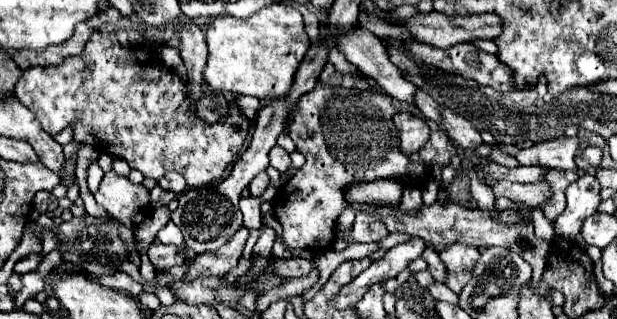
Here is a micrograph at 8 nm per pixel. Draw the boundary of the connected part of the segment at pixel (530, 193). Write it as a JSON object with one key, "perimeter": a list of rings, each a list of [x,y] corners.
{"perimeter":[[[486,178],[484,184],[494,192],[496,198],[504,196],[504,198],[510,198],[510,200],[516,200],[516,202],[524,202],[532,208],[540,206],[542,202],[546,202],[550,198],[550,186],[548,186],[546,180],[538,182],[538,184],[512,184],[508,180],[490,182]]]}

